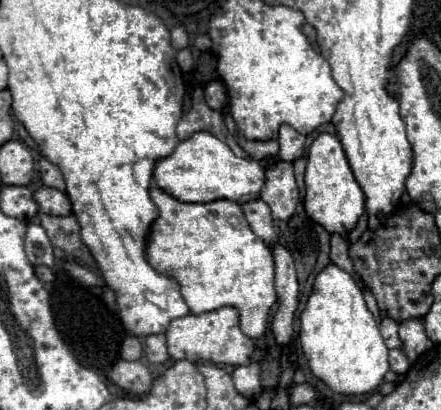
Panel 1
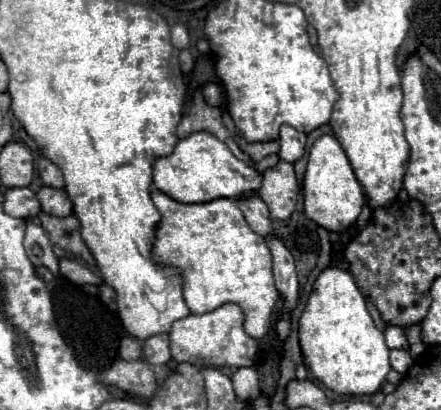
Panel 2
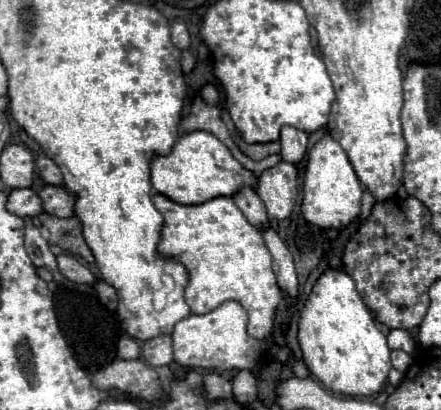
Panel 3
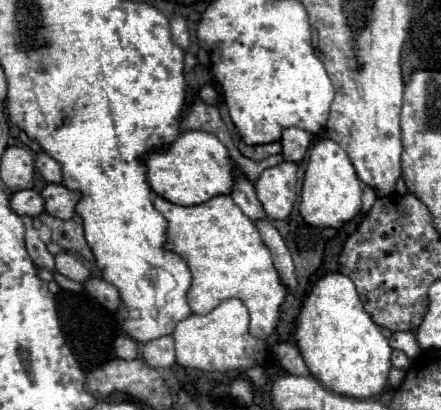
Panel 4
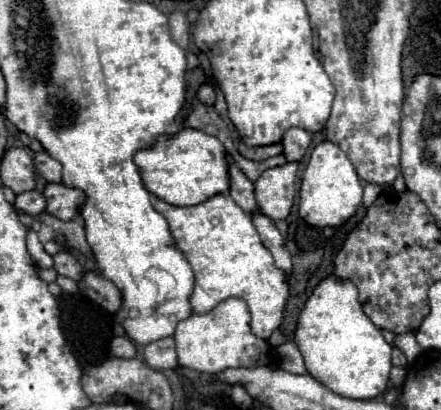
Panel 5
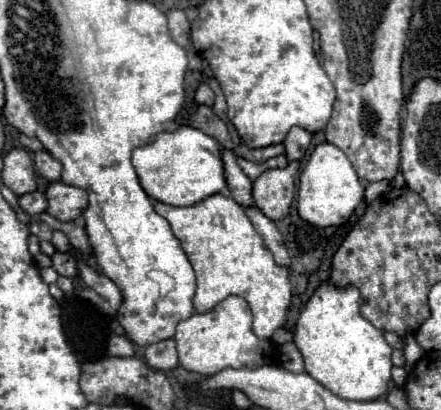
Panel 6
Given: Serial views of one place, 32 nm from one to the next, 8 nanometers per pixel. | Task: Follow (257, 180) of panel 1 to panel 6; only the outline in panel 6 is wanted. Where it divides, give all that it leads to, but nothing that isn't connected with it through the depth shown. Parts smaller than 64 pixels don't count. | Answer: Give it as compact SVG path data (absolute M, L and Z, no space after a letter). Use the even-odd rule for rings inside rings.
M182 126L176 132L158 134L154 142L134 150L132 164L146 194L170 206L192 206L212 194L226 192L222 144L192 126Z

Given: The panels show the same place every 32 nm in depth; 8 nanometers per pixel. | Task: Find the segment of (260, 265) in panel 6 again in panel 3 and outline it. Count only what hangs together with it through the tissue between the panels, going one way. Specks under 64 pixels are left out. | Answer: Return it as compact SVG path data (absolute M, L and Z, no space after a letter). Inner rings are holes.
M154 194L152 200L164 216L158 254L176 260L186 268L188 286L184 296L192 314L206 314L226 300L236 300L248 312L248 334L258 340L270 336L282 292L276 286L272 256L268 254L262 234L244 220L238 206L230 202L232 198L220 196L192 206L172 202L164 194Z

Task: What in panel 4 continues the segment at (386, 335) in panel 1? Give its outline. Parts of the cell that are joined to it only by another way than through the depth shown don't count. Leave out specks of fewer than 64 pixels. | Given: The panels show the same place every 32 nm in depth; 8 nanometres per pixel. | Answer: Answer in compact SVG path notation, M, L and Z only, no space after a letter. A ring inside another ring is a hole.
M394 332L388 342L392 348L406 352L408 358L416 358L420 352L420 346L418 346L414 334L410 334L410 332Z

